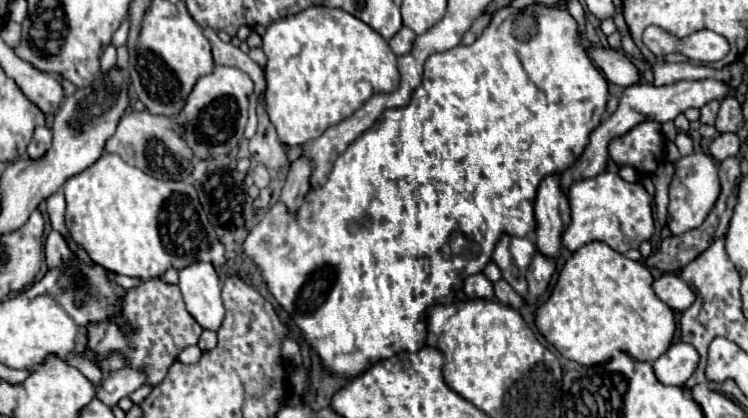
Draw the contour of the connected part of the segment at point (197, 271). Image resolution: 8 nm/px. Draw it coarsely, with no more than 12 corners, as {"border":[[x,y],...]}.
{"border":[[211,264],[179,272],[187,312],[217,330],[225,308]]}

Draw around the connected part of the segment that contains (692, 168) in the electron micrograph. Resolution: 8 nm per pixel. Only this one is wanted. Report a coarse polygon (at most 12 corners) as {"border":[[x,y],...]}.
{"border":[[681,156],[669,186],[669,230],[699,228],[721,194],[719,162]]}

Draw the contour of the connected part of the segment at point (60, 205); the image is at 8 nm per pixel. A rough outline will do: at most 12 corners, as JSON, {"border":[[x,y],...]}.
{"border":[[63,192],[47,198],[47,214],[53,230],[69,238],[65,226]]}

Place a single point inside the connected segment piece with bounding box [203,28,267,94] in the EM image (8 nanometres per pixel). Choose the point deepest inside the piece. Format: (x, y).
(223, 53)

